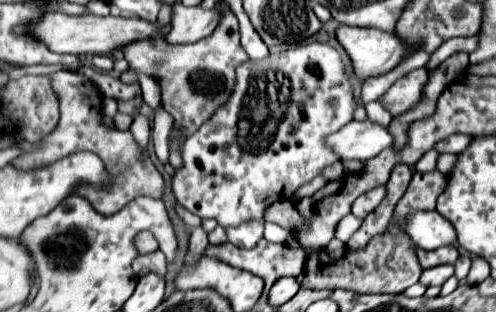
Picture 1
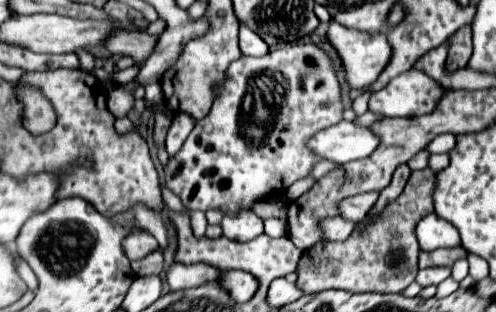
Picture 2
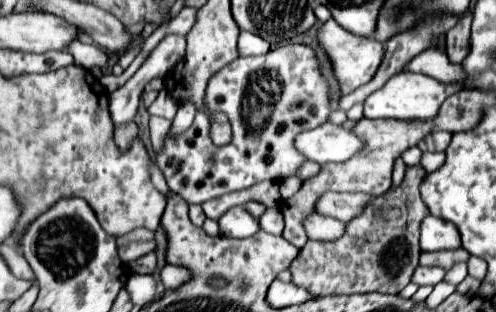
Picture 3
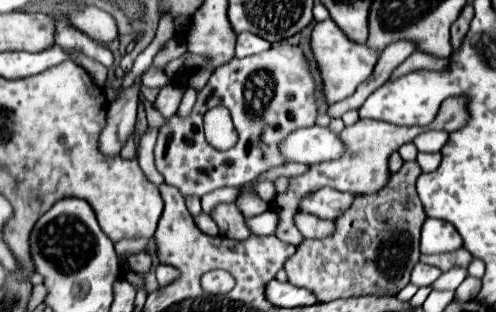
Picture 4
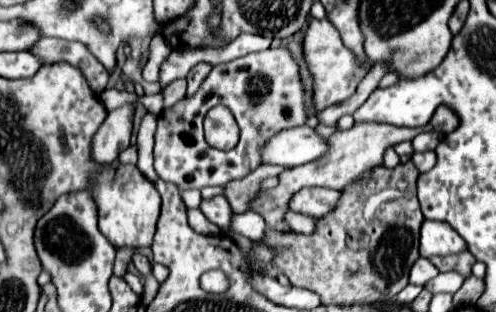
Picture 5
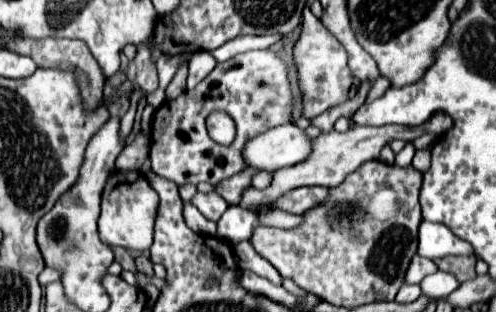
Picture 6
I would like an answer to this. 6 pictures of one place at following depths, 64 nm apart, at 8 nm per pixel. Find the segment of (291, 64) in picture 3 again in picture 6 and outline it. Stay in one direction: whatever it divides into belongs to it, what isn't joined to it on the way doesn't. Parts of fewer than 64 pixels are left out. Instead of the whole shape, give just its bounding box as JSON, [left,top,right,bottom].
[150,50,294,186]

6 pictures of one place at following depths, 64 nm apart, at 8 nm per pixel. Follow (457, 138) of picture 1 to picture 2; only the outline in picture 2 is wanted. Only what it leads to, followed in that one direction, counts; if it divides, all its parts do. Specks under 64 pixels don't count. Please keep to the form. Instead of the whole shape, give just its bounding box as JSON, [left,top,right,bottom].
[426,134,456,154]

